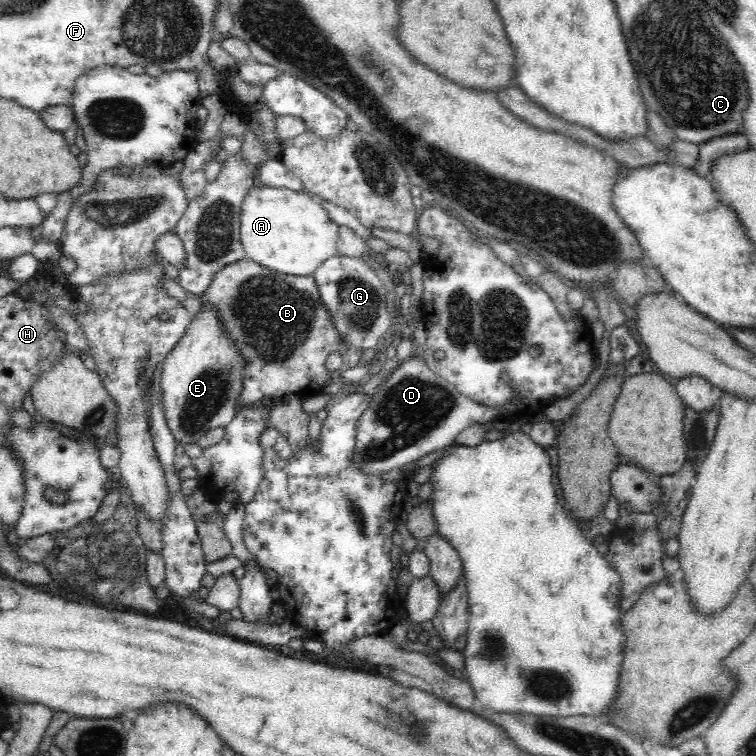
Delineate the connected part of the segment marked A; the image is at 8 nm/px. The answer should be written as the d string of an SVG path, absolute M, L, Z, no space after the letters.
M261 185L246 196L240 207L240 240L251 261L289 275L308 276L321 262L337 253L338 224L308 192Z

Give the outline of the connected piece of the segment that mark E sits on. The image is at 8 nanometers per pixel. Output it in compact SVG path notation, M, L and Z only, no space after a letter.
M214 305L201 306L184 336L163 360L161 398L175 444L196 444L209 430L224 428L232 420L243 390L244 369L246 357L224 329L218 309Z

